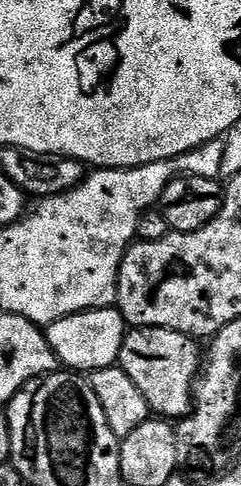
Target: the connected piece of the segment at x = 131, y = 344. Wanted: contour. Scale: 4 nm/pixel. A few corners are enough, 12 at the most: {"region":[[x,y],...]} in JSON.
{"region":[[126,331],[119,367],[154,417],[189,415],[194,337]]}

